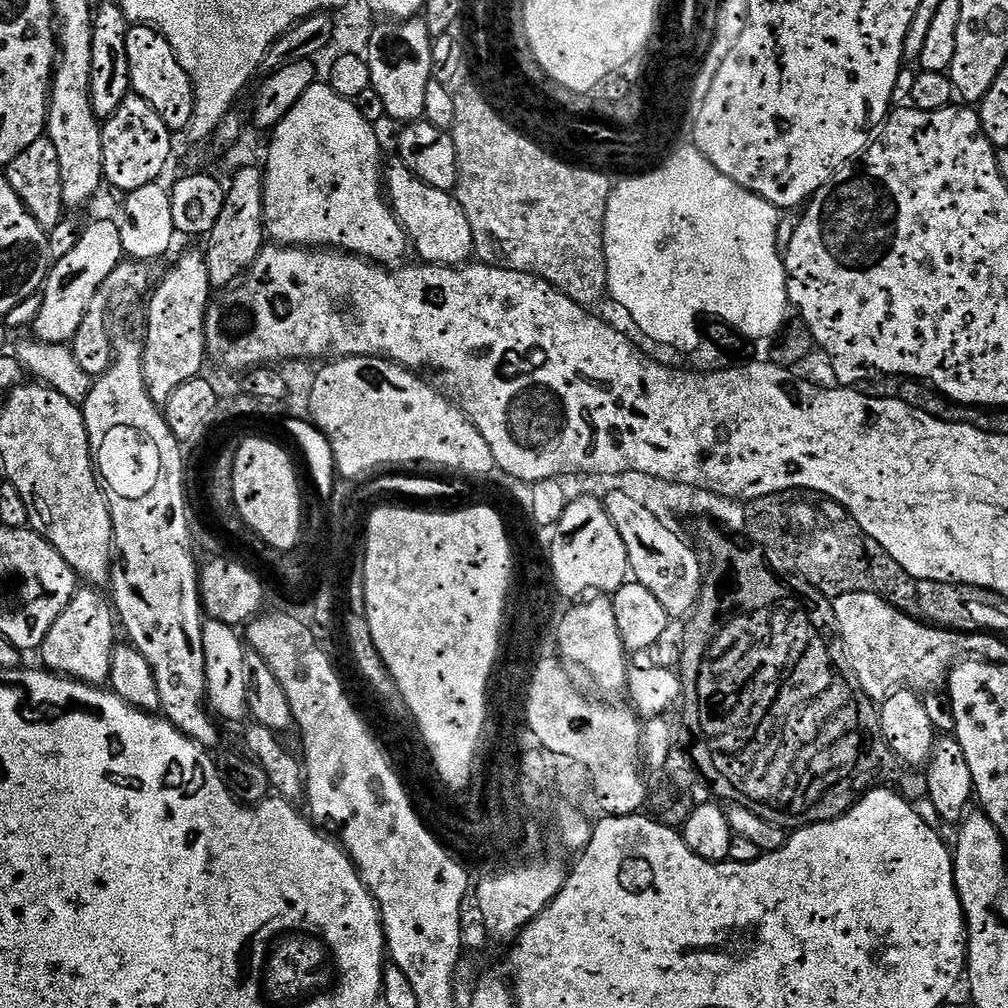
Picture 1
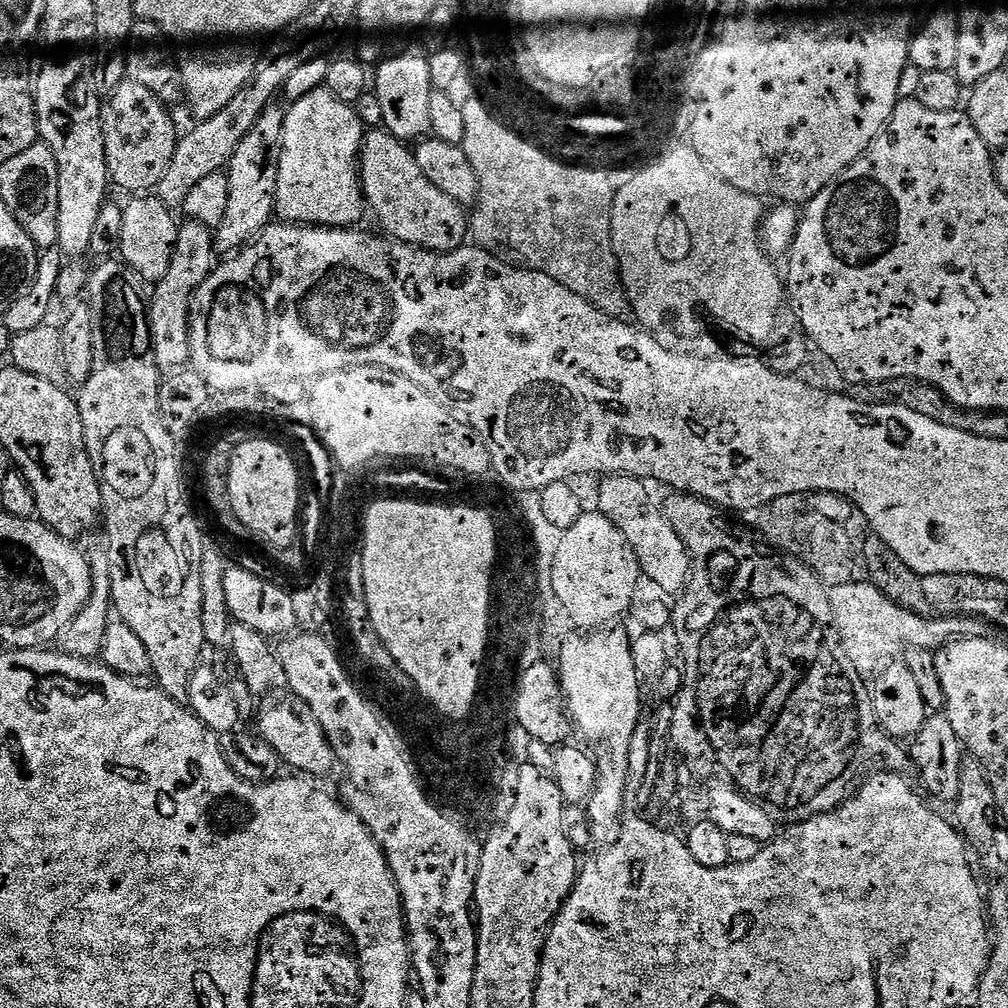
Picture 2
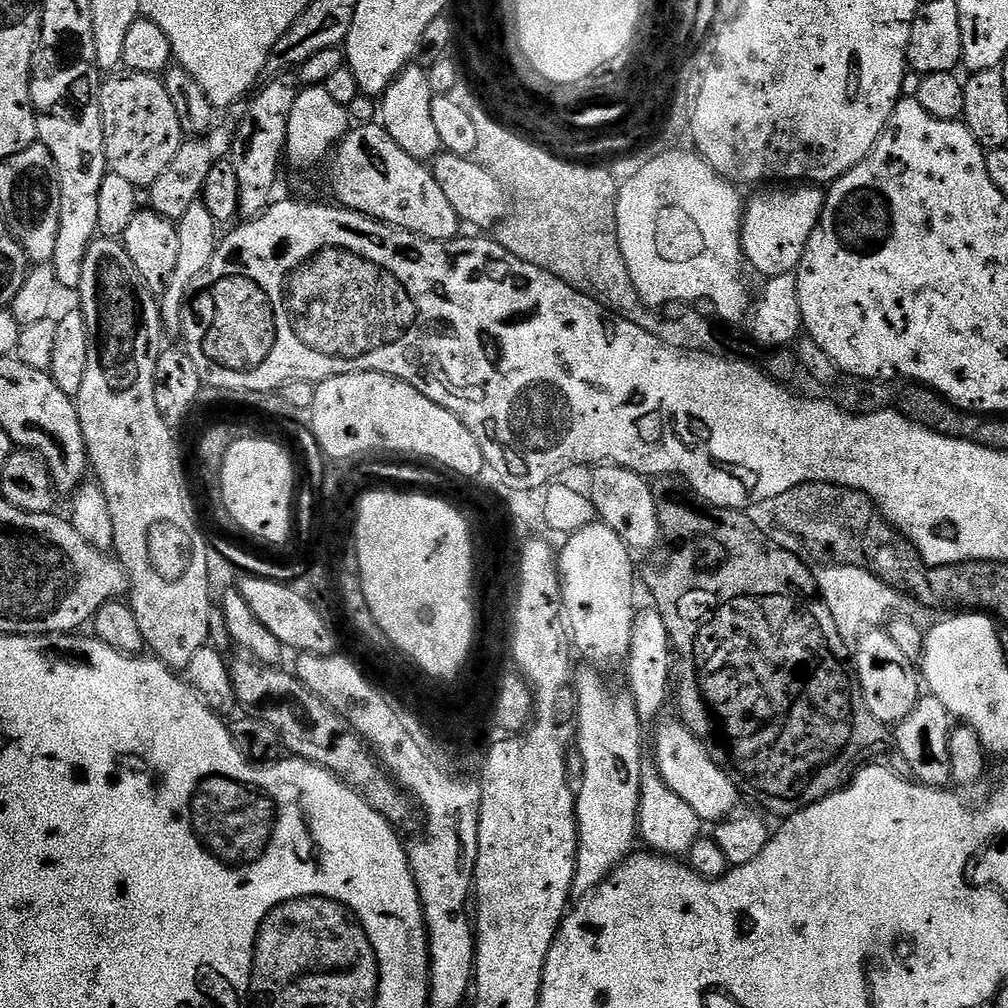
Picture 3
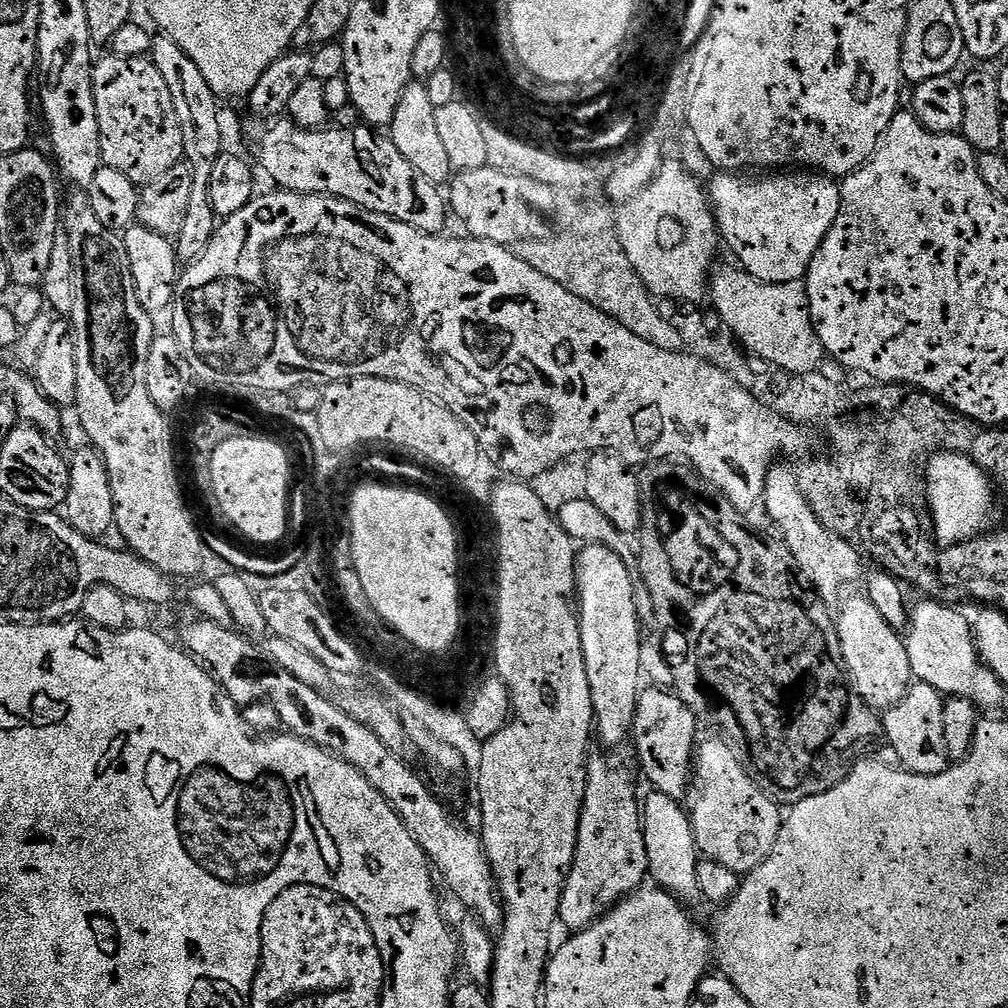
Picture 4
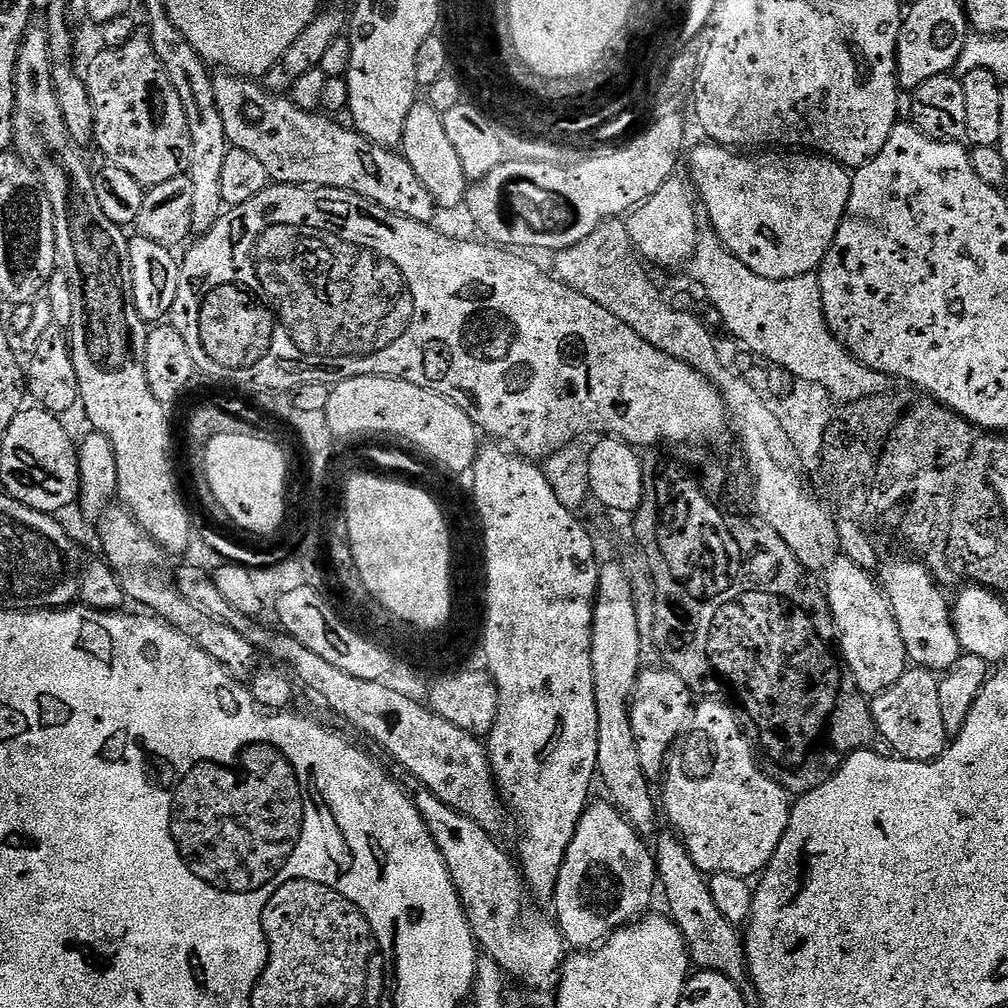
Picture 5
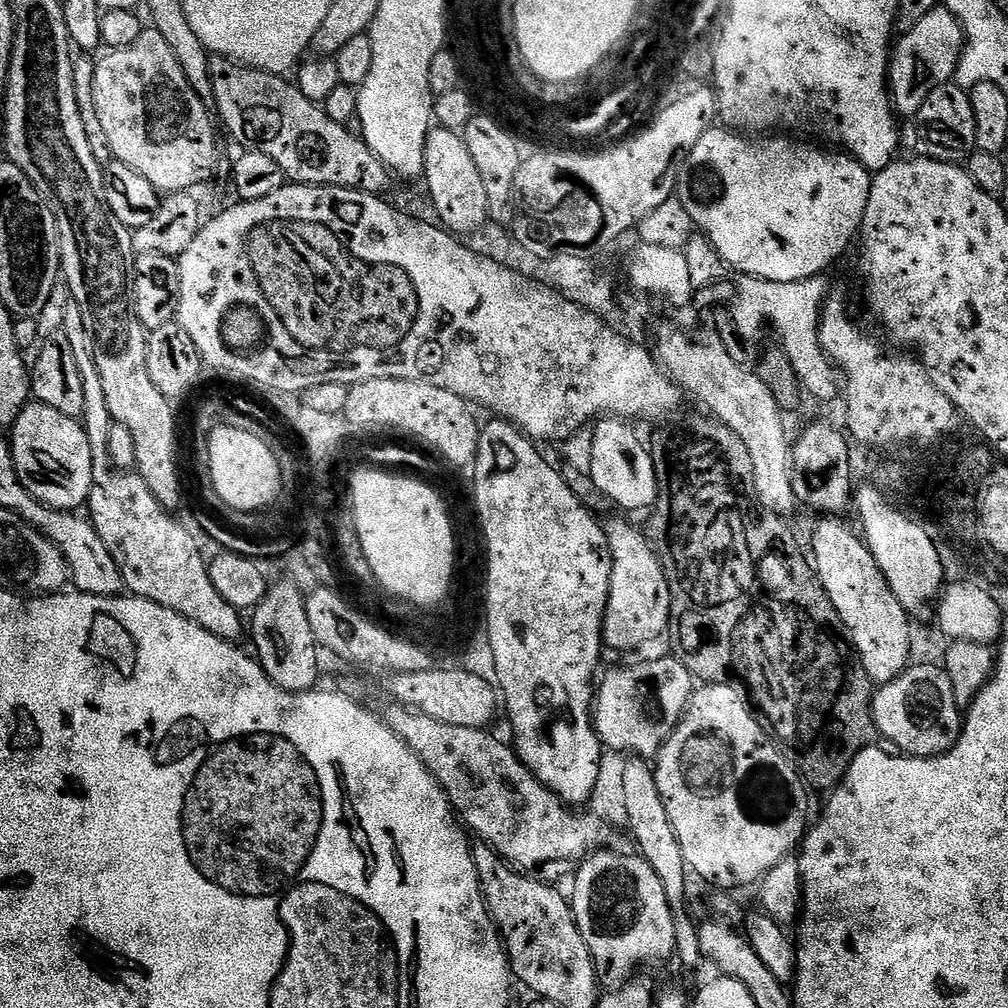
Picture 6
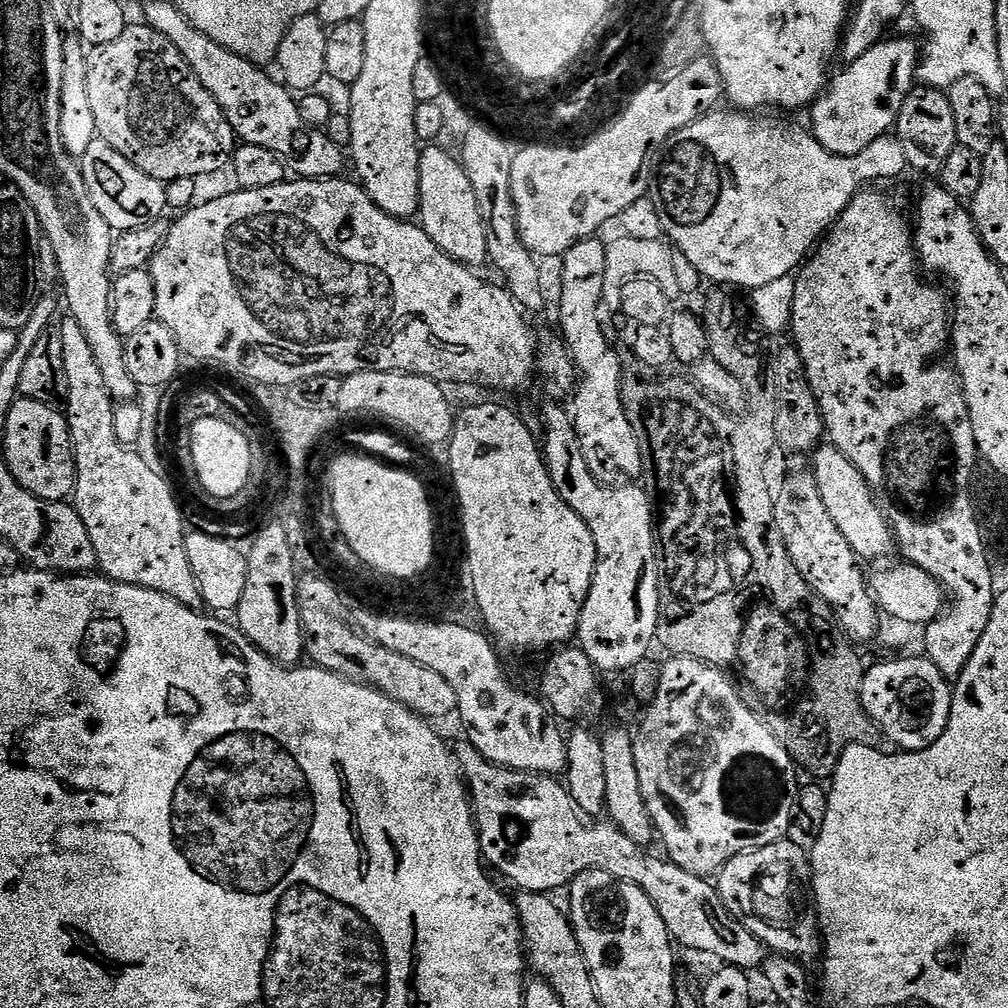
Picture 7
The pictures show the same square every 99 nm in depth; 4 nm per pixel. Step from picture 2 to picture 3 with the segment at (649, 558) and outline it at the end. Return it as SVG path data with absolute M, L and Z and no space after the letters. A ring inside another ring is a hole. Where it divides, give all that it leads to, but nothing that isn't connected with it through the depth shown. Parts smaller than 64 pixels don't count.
M603 463L591 469L586 495L596 508L596 515L618 538L622 538L629 549L644 552L658 544L656 506L652 497L652 484L634 470L617 464Z

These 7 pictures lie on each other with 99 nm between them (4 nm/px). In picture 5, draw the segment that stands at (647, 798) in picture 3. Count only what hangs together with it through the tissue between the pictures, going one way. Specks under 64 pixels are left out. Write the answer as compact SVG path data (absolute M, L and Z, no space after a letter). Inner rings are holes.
M673 835L664 837L654 852L657 877L661 891L666 896L669 917L679 926L688 944L689 959L703 971L720 972L732 981L742 984L747 981L747 956L737 927L720 914L710 897L707 879L700 868L689 858L683 841Z

